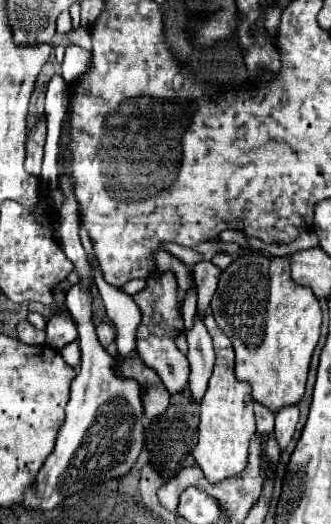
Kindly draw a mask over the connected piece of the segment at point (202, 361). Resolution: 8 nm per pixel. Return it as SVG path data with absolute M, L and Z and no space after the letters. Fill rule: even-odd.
M195 316L195 322L189 330L185 330L187 342L189 342L189 364L191 364L191 376L189 376L189 390L195 402L199 402L207 390L207 382L213 372L215 364L215 352L211 344L211 336L199 316Z

